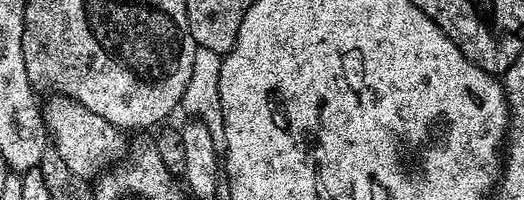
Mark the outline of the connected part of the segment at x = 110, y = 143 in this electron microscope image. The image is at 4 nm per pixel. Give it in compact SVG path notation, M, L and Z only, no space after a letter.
M56 95L48 99L48 102L43 102L42 112L51 148L62 155L66 167L70 167L75 177L95 179L105 167L111 166L121 156L119 153L124 149L124 141L120 138L123 137L121 130L102 119L102 115L94 115L94 111L82 107L77 101Z

